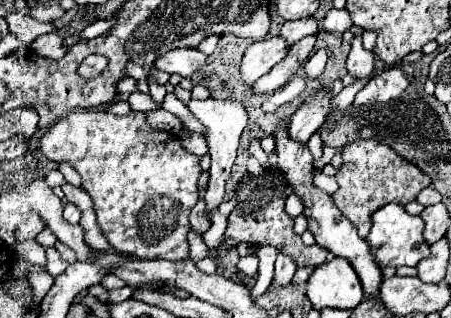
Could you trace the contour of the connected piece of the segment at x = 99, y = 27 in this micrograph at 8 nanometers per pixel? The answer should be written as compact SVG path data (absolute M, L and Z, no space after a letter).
M109 19L109 21L95 21L95 23L91 23L91 25L81 33L81 37L83 37L83 39L95 39L95 37L105 35L111 27L113 27L113 19Z

